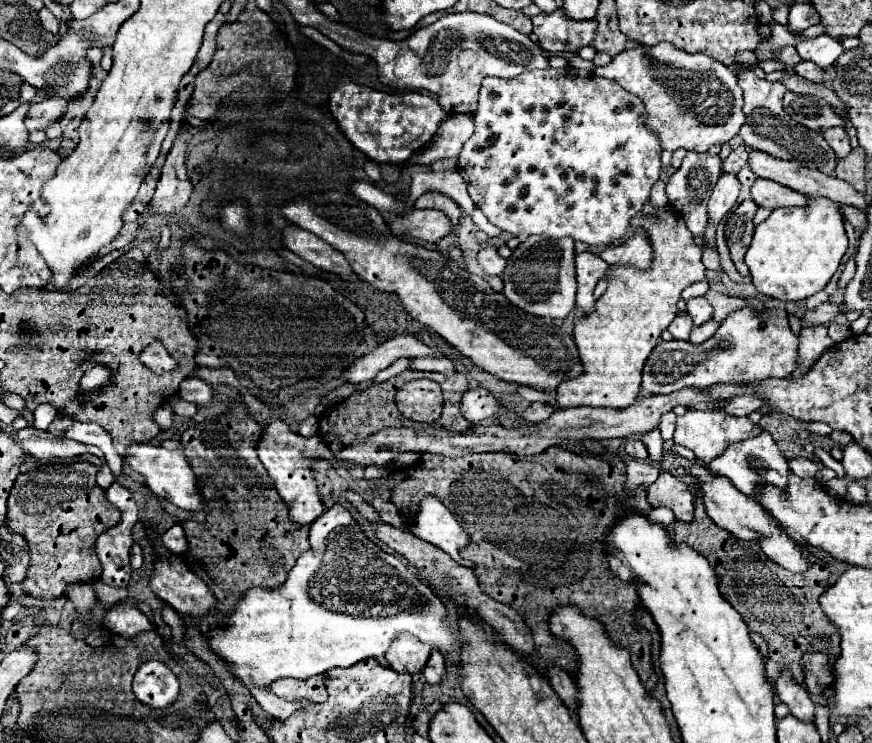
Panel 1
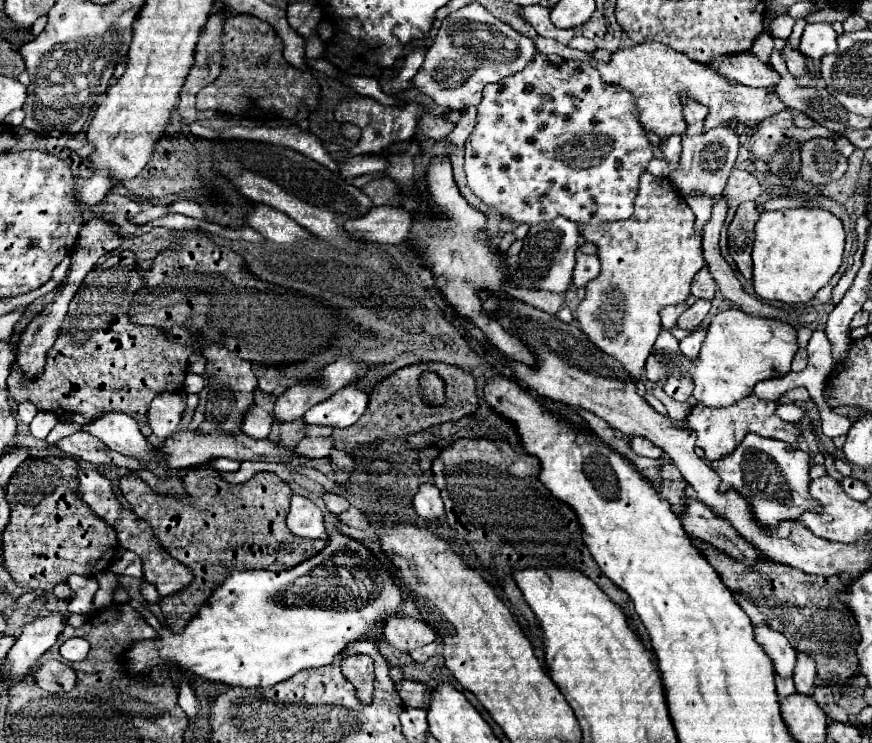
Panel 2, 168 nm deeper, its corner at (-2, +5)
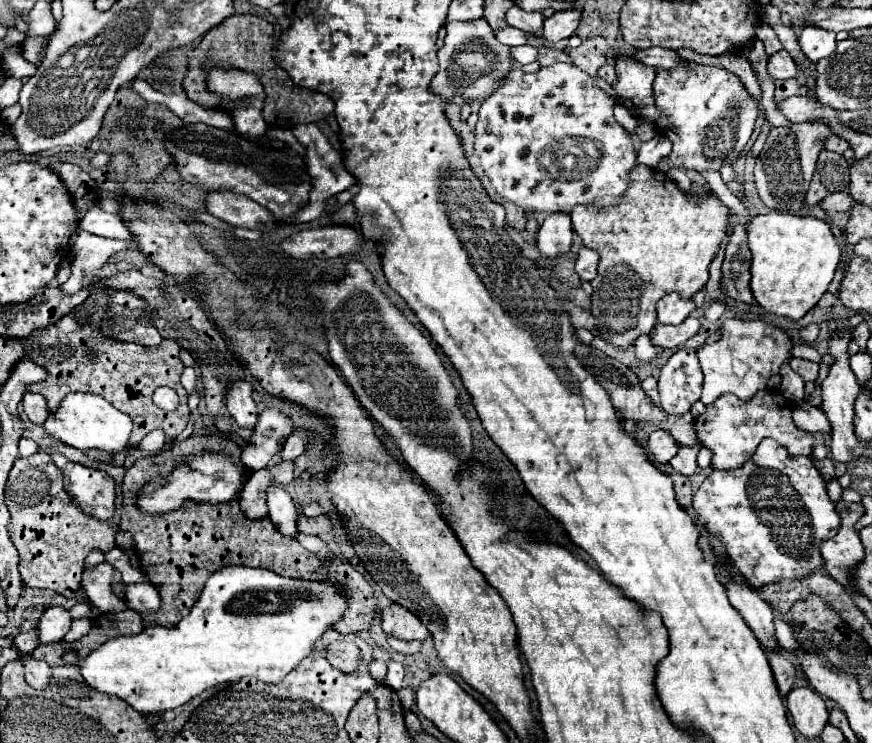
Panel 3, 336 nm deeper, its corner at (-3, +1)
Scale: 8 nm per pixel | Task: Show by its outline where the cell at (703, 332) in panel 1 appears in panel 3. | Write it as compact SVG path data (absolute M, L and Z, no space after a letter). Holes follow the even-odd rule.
M677 350L659 374L661 408L673 416L683 416L701 396L703 374L695 350Z

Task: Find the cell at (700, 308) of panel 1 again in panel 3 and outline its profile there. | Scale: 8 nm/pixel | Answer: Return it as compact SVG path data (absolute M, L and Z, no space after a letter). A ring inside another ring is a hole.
M689 316L687 320L683 320L677 326L669 326L669 324L655 324L653 332L649 334L649 338L653 340L653 344L657 344L659 348L667 350L667 348L677 348L681 346L685 340L689 340L693 334L697 334L701 326L699 318Z

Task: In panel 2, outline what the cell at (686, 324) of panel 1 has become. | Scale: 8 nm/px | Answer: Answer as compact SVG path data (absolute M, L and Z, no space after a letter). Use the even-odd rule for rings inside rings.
M678 304L678 306L666 306L662 312L660 312L660 316L662 316L662 326L664 328L674 328L676 326L676 322L678 322L678 318L680 318L680 314L684 314L688 310L688 306L686 304Z

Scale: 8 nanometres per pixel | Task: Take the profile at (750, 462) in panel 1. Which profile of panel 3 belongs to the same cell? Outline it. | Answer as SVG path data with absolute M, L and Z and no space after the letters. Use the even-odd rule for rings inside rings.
M765 438L755 456L735 470L713 470L701 488L693 496L695 512L707 520L709 532L719 532L731 562L743 574L743 578L761 590L767 584L781 582L785 578L803 580L823 566L819 546L837 534L841 518L835 504L827 496L827 484L807 456L791 456L781 444Z

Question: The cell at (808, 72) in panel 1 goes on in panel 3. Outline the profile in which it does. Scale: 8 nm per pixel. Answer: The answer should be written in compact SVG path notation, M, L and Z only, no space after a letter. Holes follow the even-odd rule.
M779 50L779 52L769 56L767 72L769 72L769 76L773 80L787 80L787 78L793 78L797 74L797 68L795 68L795 62L789 56L789 52L787 50Z

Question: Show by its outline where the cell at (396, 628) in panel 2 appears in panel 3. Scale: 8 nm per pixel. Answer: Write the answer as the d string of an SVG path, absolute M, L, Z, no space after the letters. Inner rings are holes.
M391 604L381 610L381 626L385 634L399 640L425 640L429 636L429 630L421 624L421 620L399 604Z

